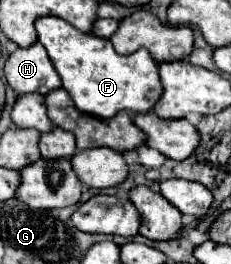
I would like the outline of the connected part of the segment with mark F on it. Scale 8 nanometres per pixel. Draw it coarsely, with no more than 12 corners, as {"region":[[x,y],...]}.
{"region":[[57,16],[35,24],[77,110],[145,114],[159,66]]}

